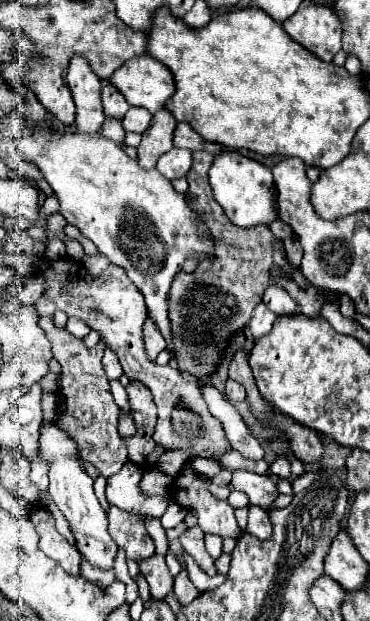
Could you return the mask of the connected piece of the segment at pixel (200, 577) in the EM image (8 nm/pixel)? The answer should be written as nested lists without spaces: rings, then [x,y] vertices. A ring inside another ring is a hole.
[[[182,552],[182,560],[184,560],[184,564],[186,564],[190,582],[192,582],[200,592],[204,592],[204,590],[214,590],[214,588],[218,588],[220,584],[226,581],[226,576],[222,574],[218,574],[218,576],[214,576],[214,578],[206,576],[206,574],[198,568],[198,564],[194,562],[194,558],[192,558],[188,552]]]

